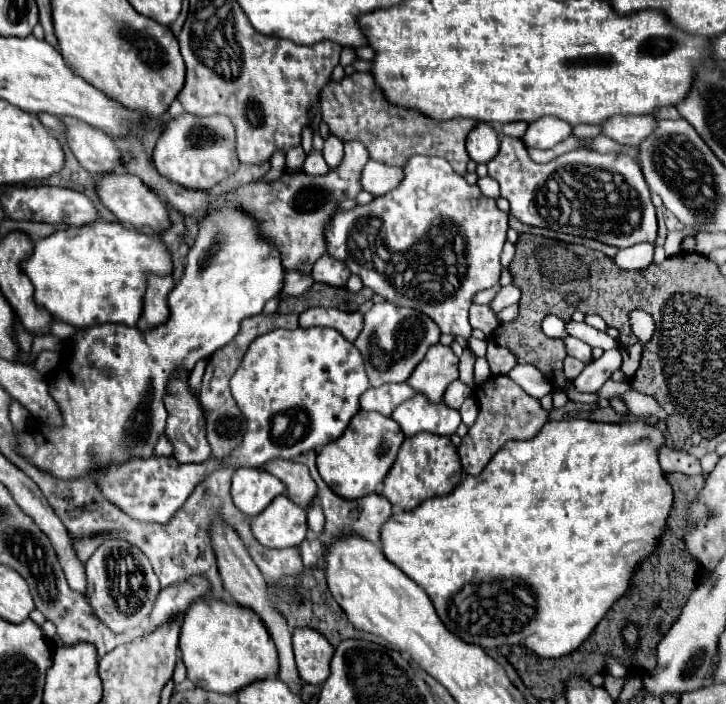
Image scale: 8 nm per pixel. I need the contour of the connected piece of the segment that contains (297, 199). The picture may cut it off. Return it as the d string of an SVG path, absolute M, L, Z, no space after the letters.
M345 142L345 156L337 168L331 168L323 176L311 176L307 172L285 172L281 178L265 182L253 180L247 186L239 186L227 198L239 200L241 206L261 220L261 234L281 250L281 260L287 270L303 270L311 274L317 258L325 254L325 228L329 228L333 216L339 212L339 204L349 198L357 198L363 190L361 172L369 162L367 148L357 142Z

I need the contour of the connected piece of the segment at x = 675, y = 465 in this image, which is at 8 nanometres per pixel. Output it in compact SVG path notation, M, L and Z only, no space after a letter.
M663 446L659 452L659 464L661 468L669 472L681 472L681 474L701 474L699 460L687 452L673 450L669 446Z

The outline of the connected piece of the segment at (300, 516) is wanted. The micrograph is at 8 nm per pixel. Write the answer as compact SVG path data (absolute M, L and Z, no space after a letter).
M277 496L251 520L253 536L267 548L293 548L305 540L307 512L287 496Z

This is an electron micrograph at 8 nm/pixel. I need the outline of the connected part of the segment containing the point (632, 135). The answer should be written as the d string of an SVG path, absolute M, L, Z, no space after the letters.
M629 116L629 118L609 118L603 124L603 134L625 146L639 146L657 130L657 118L653 116Z

